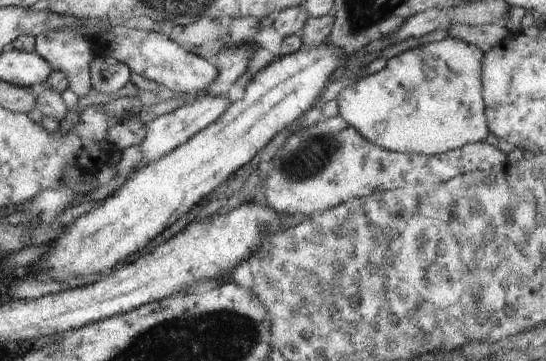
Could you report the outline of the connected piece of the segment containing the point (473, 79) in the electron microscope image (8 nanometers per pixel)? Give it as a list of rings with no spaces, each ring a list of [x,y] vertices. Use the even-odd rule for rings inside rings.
[[[450,36],[443,41],[433,41],[426,45],[420,45],[415,49],[407,50],[388,60],[387,65],[382,70],[360,78],[353,86],[349,86],[346,90],[341,90],[335,98],[341,112],[340,115],[366,140],[369,140],[371,143],[374,143],[376,146],[382,147],[383,149],[394,150],[394,152],[410,152],[410,154],[422,154],[428,157],[432,154],[444,154],[444,152],[462,148],[468,143],[484,143],[491,132],[487,125],[482,96],[481,58],[483,57],[483,54],[484,53],[478,47],[466,44],[458,39],[453,39]]]

